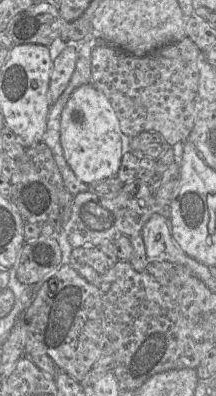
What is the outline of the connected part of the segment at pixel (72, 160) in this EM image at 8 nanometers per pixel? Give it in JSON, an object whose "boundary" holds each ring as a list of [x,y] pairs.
{"boundary":[[[91,83],[75,89],[60,117],[60,142],[64,158],[86,185],[116,177],[123,156],[123,136],[116,113],[106,96]]]}

